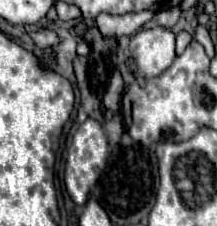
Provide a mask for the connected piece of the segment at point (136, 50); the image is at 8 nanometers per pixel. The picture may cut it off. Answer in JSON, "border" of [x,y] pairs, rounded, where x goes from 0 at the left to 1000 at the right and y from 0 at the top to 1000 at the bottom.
{"border":[[[747,115],[645,133],[599,168],[590,221],[664,336],[700,345],[747,327],[811,257],[811,150]]]}

